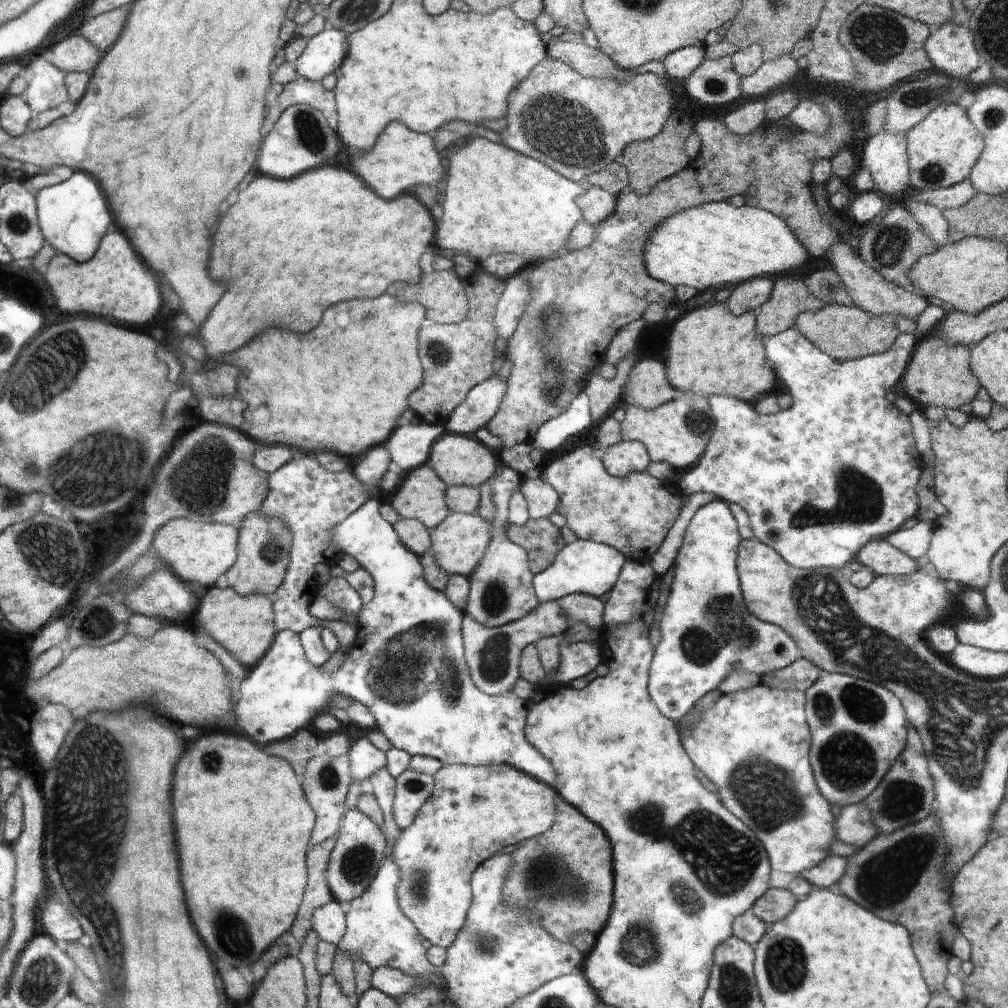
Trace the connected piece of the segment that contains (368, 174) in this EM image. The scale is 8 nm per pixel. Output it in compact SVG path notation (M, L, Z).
M394 124L394 128L386 128L386 136L382 136L382 144L374 148L374 152L362 154L360 158L352 156L356 170L380 196L392 200L404 192L412 192L416 186L434 186L440 182L444 166L442 158L434 146L434 138L428 134L418 134L408 130L404 124Z

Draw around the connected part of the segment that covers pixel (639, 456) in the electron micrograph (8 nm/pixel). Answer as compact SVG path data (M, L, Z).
M620 440L602 452L610 476L624 478L630 472L644 472L652 458L645 444L634 440Z

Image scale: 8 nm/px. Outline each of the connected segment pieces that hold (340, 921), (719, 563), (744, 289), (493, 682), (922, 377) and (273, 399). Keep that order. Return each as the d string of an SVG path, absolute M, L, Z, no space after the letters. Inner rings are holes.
M336 900L313 913L313 930L323 941L337 945L347 932L346 916Z
M716 499L701 506L692 515L682 546L678 550L669 588L666 608L658 620L660 642L654 651L652 666L649 667L649 695L654 704L670 720L677 722L690 712L698 700L707 692L718 688L718 684L732 670L746 670L752 674L764 676L776 672L802 659L802 650L797 642L778 625L762 622L746 608L744 591L740 586L736 558L740 546L741 534L738 532L737 519L726 501Z
M758 278L758 280L738 284L738 288L734 288L728 302L730 310L734 314L742 314L748 308L758 308L770 299L772 292L772 280L768 278Z
M557 600L538 604L538 608L522 619L499 627L488 627L478 624L468 614L462 623L464 633L465 660L468 662L472 682L482 692L490 696L506 696L518 681L518 660L524 646L530 642L538 642L542 638L559 637L566 634L573 621L558 606Z
M928 333L913 352L913 360L910 360L909 370L905 374L904 392L914 402L924 406L958 409L962 404L972 403L982 386L970 368L970 357L968 347L962 344L948 346L946 338L940 333Z
M386 294L376 300L352 300L338 304L338 308L330 308L330 312L326 312L326 320L322 320L314 332L302 336L286 330L266 332L262 340L254 340L254 344L246 348L246 433L263 445L286 444L300 450L306 450L308 438L308 452L336 452L346 458L384 444L392 434L398 416L408 408L408 396L424 382L418 358L418 332L424 318L425 305L398 304L396 298ZM248 406L256 414L256 422L250 420L252 414L248 412Z

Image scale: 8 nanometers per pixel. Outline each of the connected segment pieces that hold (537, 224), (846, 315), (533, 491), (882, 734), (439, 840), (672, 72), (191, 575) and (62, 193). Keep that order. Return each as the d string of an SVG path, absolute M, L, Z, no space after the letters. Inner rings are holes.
M486 138L470 140L470 144L450 152L450 172L446 178L446 200L442 204L444 218L442 228L438 228L438 246L456 254L464 252L478 263L492 255L492 252L512 252L524 256L529 265L537 264L538 260L555 259L566 248L574 226L582 221L582 211L576 199L586 192L580 184L560 174L538 160L508 150L502 144L488 142Z
M832 304L816 311L802 312L798 316L795 327L801 331L802 336L807 337L822 352L840 361L864 358L876 352L878 354L886 352L901 334L896 323L896 318L891 315L874 316L854 304L848 307Z
M542 475L527 477L520 490L526 499L530 519L549 518L556 511L560 496Z
M823 672L805 694L805 716L813 740L810 764L813 765L818 792L822 792L830 804L841 807L863 801L880 784L906 746L909 718L906 717L905 706L889 689L850 674Z
M508 764L494 766L442 765L441 770L433 774L433 780L436 782L434 784L433 794L418 812L414 823L410 824L410 827L406 828L406 830L402 830L401 836L398 836L398 840L396 840L396 844L394 844L394 850L392 850L392 858L394 858L394 862L398 864L401 872L401 880L398 882L398 904L401 904L402 912L405 912L405 915L409 916L410 920L413 920L413 923L417 925L418 932L421 932L422 936L425 936L430 944L448 948L450 944L454 942L456 934L458 934L458 932L462 930L462 926L464 926L473 897L470 879L472 878L474 870L486 859L493 857L494 854L500 852L506 846L510 846L510 844L520 844L529 838L540 836L543 832L552 828L554 820L557 819L554 798L559 794L550 784L542 784L542 781L536 780L534 776L528 776L526 772L512 768L512 766L508 766Z
M687 46L666 56L662 64L670 79L685 80L705 59L703 46Z
M176 519L158 530L154 547L164 556L164 561L185 581L198 582L211 588L216 586L222 574L227 572L238 562L240 548L241 527L239 524L201 523L192 519Z
M75 171L67 181L43 188L36 195L39 221L47 242L80 262L92 260L100 251L102 240L116 227L111 202L89 172Z

